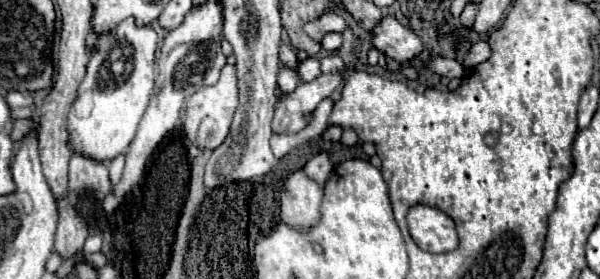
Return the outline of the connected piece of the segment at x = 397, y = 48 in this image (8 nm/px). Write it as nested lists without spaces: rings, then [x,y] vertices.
[[[384,16],[380,22],[376,22],[370,34],[372,46],[396,62],[408,62],[422,52],[420,38],[412,30],[404,28],[394,16]]]

